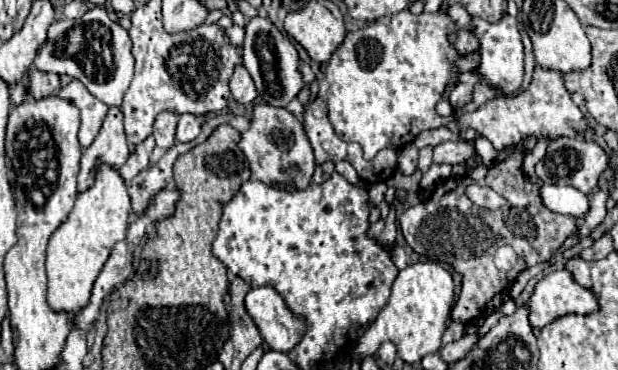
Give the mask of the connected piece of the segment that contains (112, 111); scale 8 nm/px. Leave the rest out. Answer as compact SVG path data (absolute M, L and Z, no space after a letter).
M109 107L109 113L103 121L103 127L97 139L81 157L81 171L77 177L77 191L87 191L99 173L101 165L109 165L111 169L119 169L129 157L127 139L123 133L123 115L119 107Z

